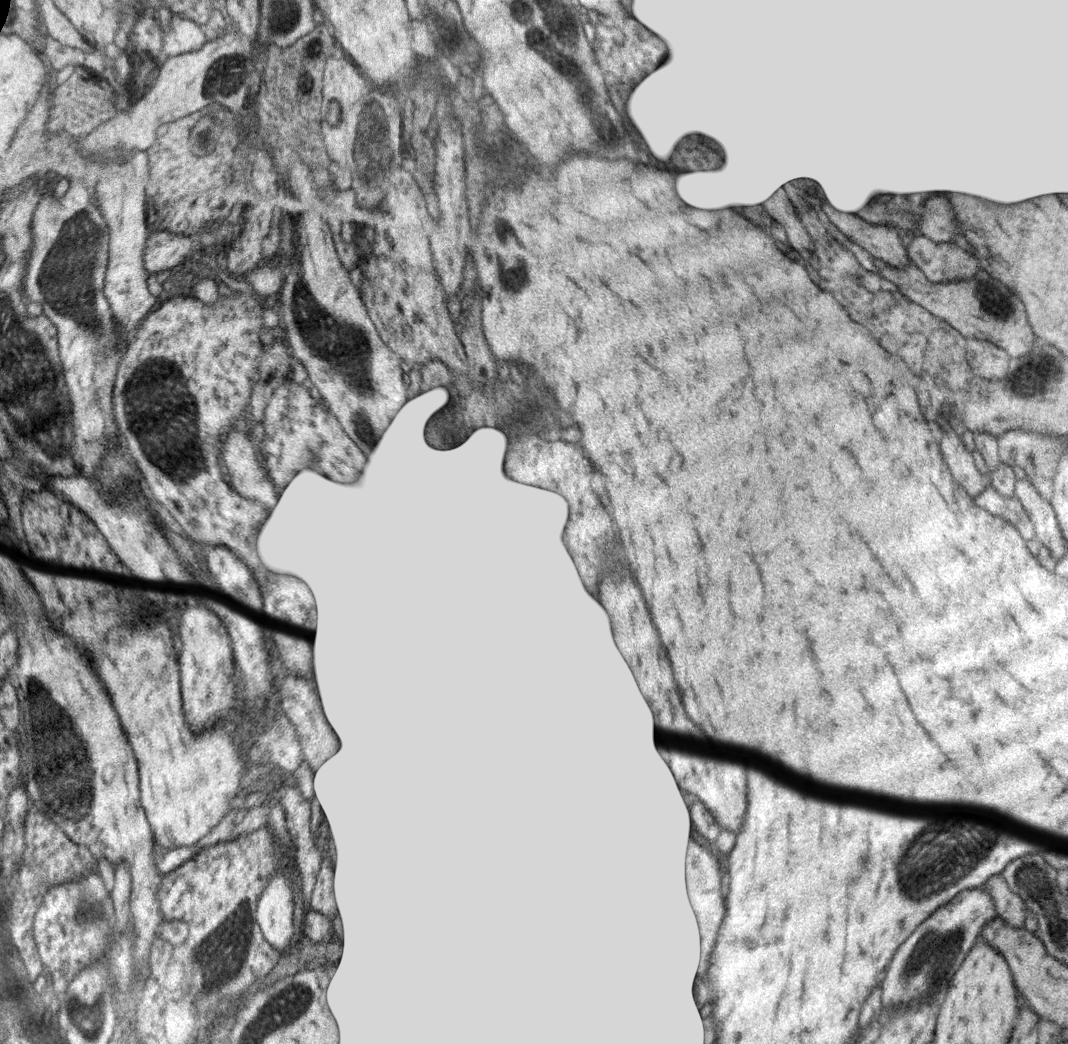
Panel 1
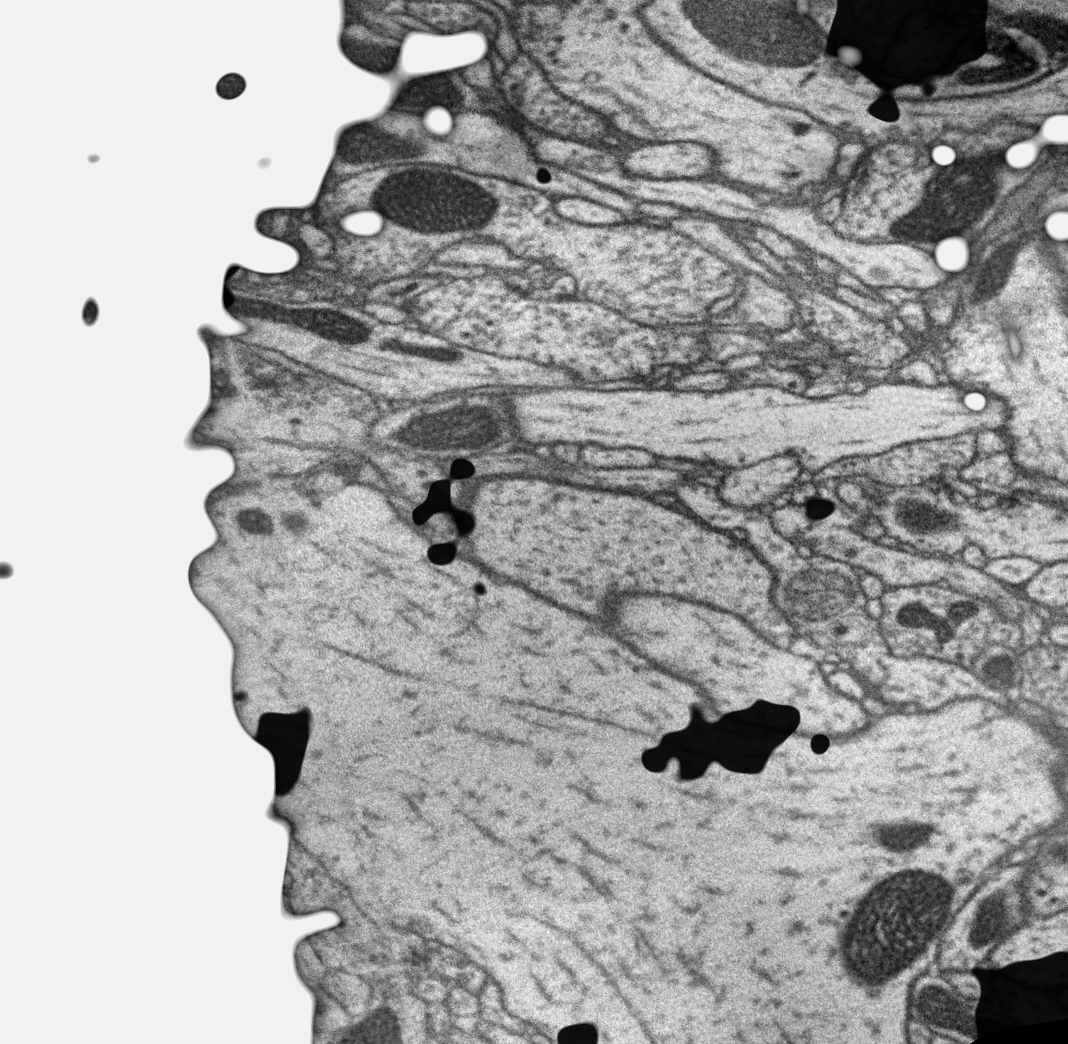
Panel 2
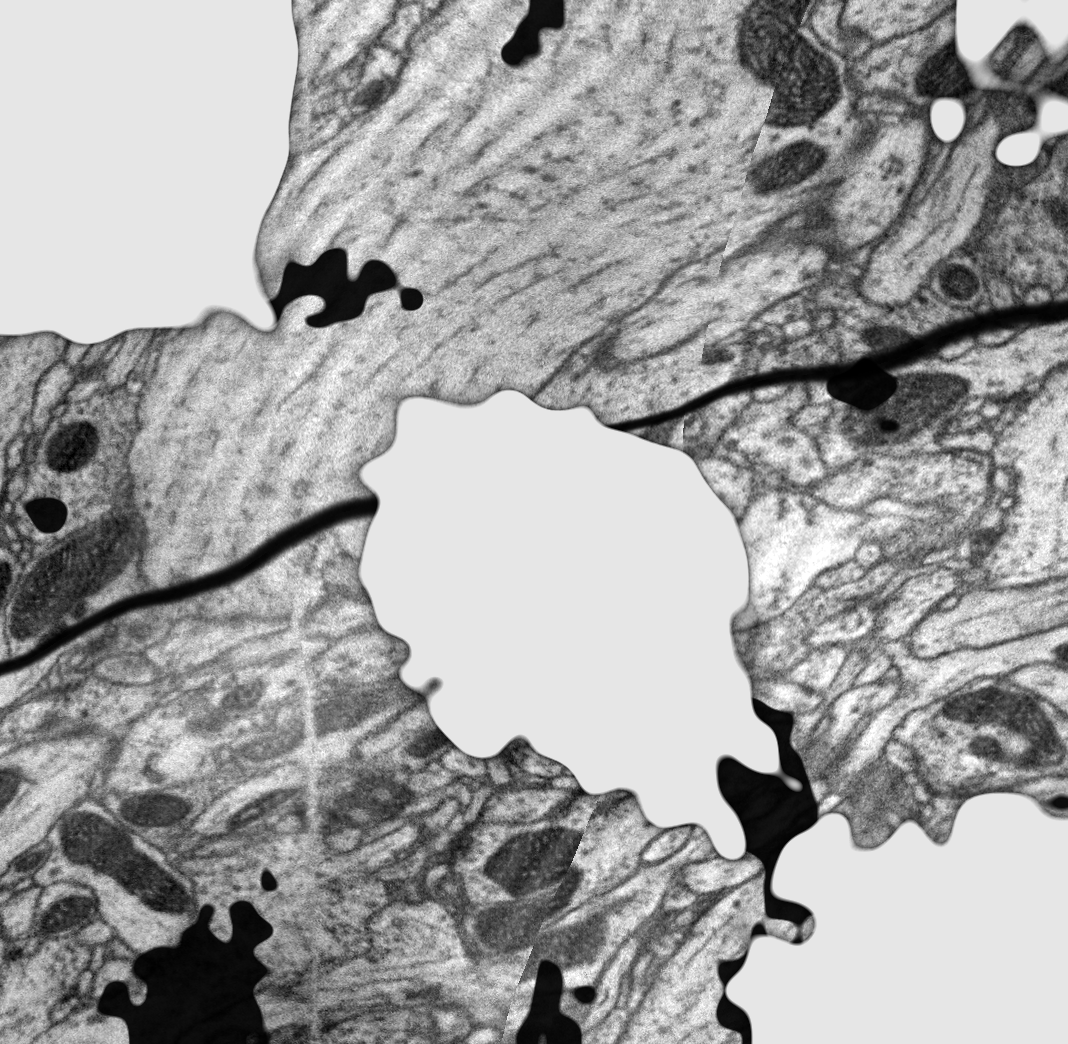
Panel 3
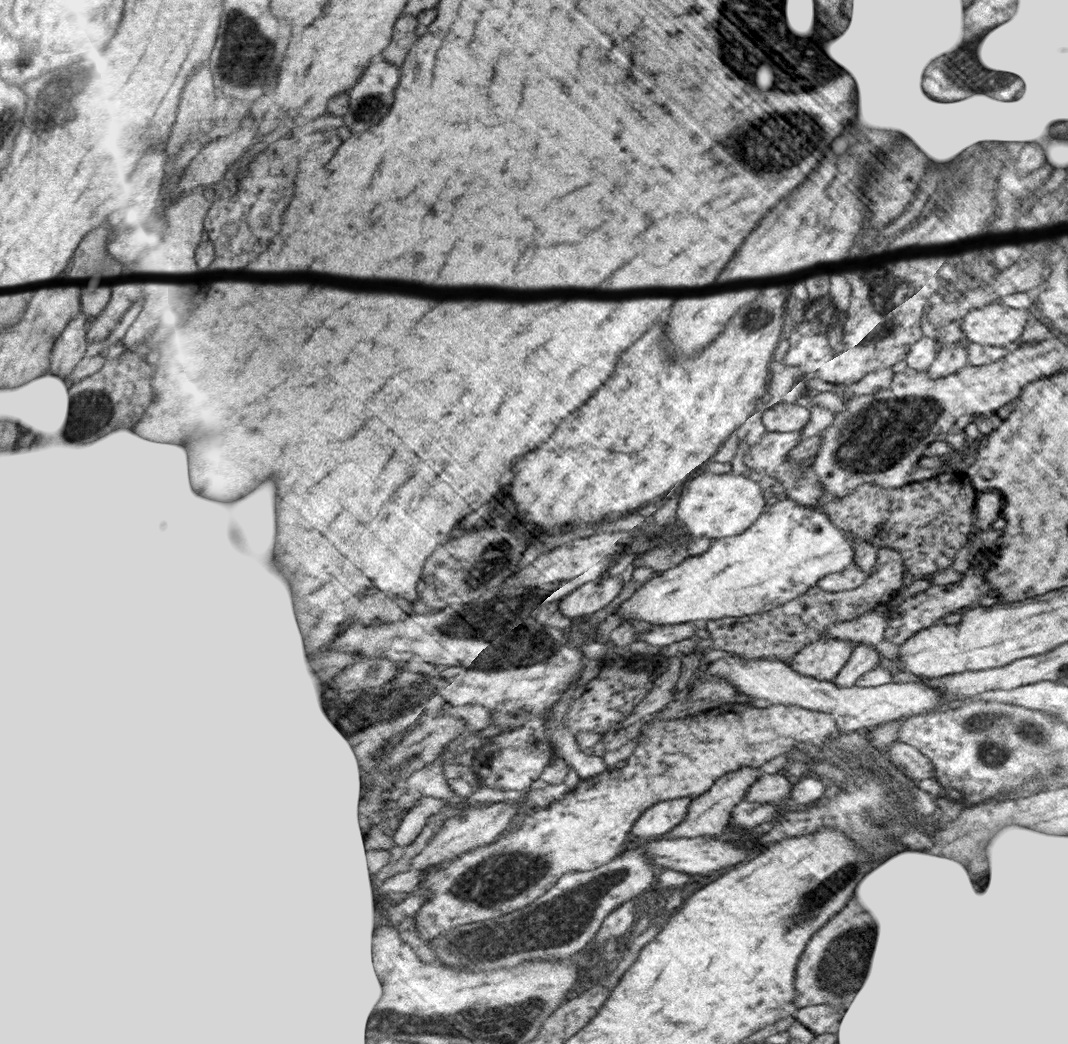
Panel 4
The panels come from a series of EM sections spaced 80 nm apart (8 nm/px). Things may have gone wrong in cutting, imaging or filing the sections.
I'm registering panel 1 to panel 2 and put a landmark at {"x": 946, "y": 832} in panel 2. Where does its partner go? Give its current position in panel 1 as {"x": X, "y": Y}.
{"x": 856, "y": 907}

